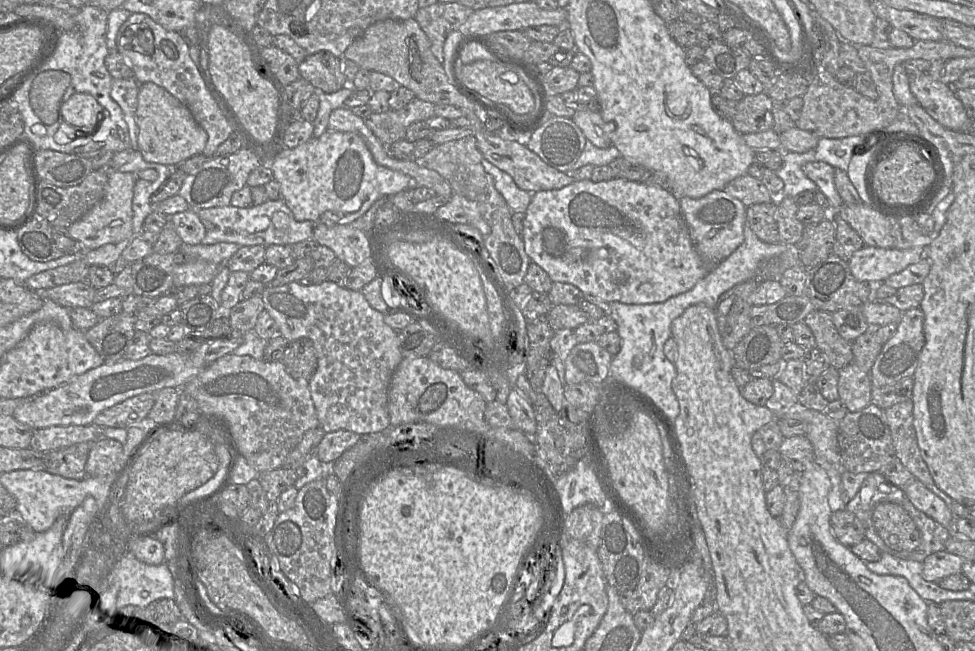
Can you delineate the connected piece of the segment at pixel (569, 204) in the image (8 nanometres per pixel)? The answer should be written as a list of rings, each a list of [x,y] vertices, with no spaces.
[[[624,178],[597,183],[590,179],[531,195],[521,238],[531,262],[539,265],[552,282],[572,284],[581,292],[608,303],[651,304],[692,289],[708,273],[690,238],[679,199],[659,185]]]

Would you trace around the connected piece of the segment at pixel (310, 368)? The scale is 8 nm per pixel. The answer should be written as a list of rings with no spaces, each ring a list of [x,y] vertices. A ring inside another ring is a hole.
[[[300,338],[290,342],[282,363],[293,378],[310,380],[318,366],[313,341],[309,338]]]

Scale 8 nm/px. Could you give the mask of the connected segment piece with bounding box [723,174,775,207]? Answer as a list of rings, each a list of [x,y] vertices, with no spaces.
[[[748,174],[735,178],[723,190],[740,200],[746,207],[753,204],[774,202],[775,199],[761,179]]]

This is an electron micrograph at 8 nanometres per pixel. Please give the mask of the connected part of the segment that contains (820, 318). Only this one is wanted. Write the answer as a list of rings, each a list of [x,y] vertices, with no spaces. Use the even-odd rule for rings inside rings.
[[[813,310],[803,322],[812,331],[816,348],[823,353],[831,367],[840,370],[853,362],[852,343],[839,335],[831,314],[821,310]]]

